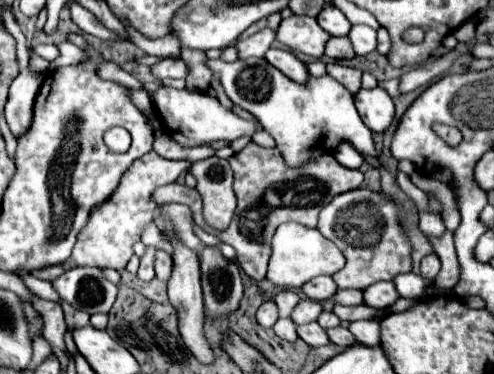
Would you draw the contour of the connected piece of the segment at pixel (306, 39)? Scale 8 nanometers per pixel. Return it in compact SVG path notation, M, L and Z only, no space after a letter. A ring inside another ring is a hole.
M290 16L280 22L276 40L294 52L320 58L324 54L324 44L330 40L330 34L318 26L316 18Z

